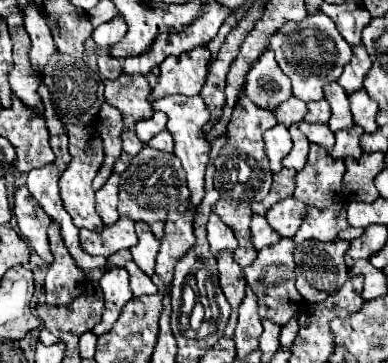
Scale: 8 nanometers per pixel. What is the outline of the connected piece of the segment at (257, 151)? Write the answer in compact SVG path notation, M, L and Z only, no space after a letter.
M242 95L234 107L232 119L228 123L228 141L220 149L218 157L214 159L214 187L220 193L220 199L212 207L214 213L234 231L238 239L238 249L234 251L234 261L240 267L248 267L256 259L256 249L250 239L250 219L252 219L252 201L256 199L256 193L270 191L272 185L272 171L268 169L268 157L264 153L264 141L262 135L270 127L274 127L276 115L268 109L256 107L246 95Z

